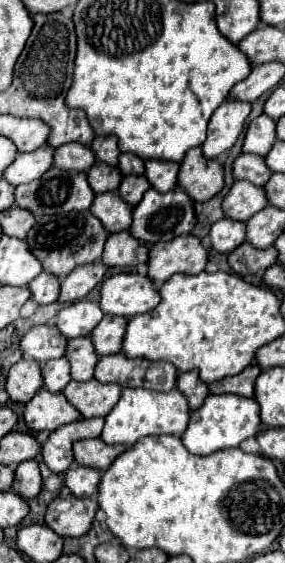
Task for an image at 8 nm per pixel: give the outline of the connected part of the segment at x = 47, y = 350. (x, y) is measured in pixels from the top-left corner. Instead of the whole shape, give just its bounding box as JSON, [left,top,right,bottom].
[21,325,67,365]

